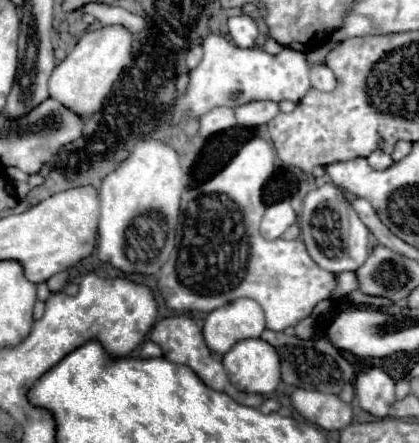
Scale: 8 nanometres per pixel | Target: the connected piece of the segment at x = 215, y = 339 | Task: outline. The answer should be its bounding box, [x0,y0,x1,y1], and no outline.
[203,299,265,353]

